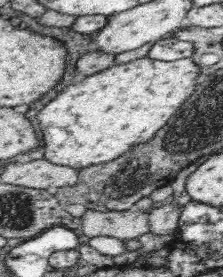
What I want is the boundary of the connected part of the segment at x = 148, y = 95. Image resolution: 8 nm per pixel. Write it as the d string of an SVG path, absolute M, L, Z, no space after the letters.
M145 57L126 65L113 65L99 74L86 77L78 84L68 85L38 112L44 138L43 158L56 166L67 166L78 171L120 158L128 150L136 149L156 137L193 93L199 77L200 69L194 65L192 58L162 62Z

